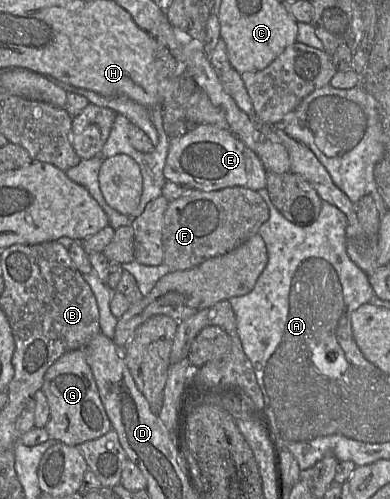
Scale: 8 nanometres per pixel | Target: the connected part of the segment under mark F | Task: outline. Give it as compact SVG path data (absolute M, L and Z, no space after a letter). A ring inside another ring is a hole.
M239 186L227 187L215 191L201 191L198 189L192 189L189 193L177 199L171 200L166 208L162 229L162 245L164 252L163 262L165 265L167 265L167 267L169 267L170 271L182 271L196 267L207 259L226 254L237 248L246 240L248 240L250 237L257 234L259 232L260 226L263 223L265 223L268 219L269 219L269 208L265 203L265 201L262 199L262 197L256 191Z

